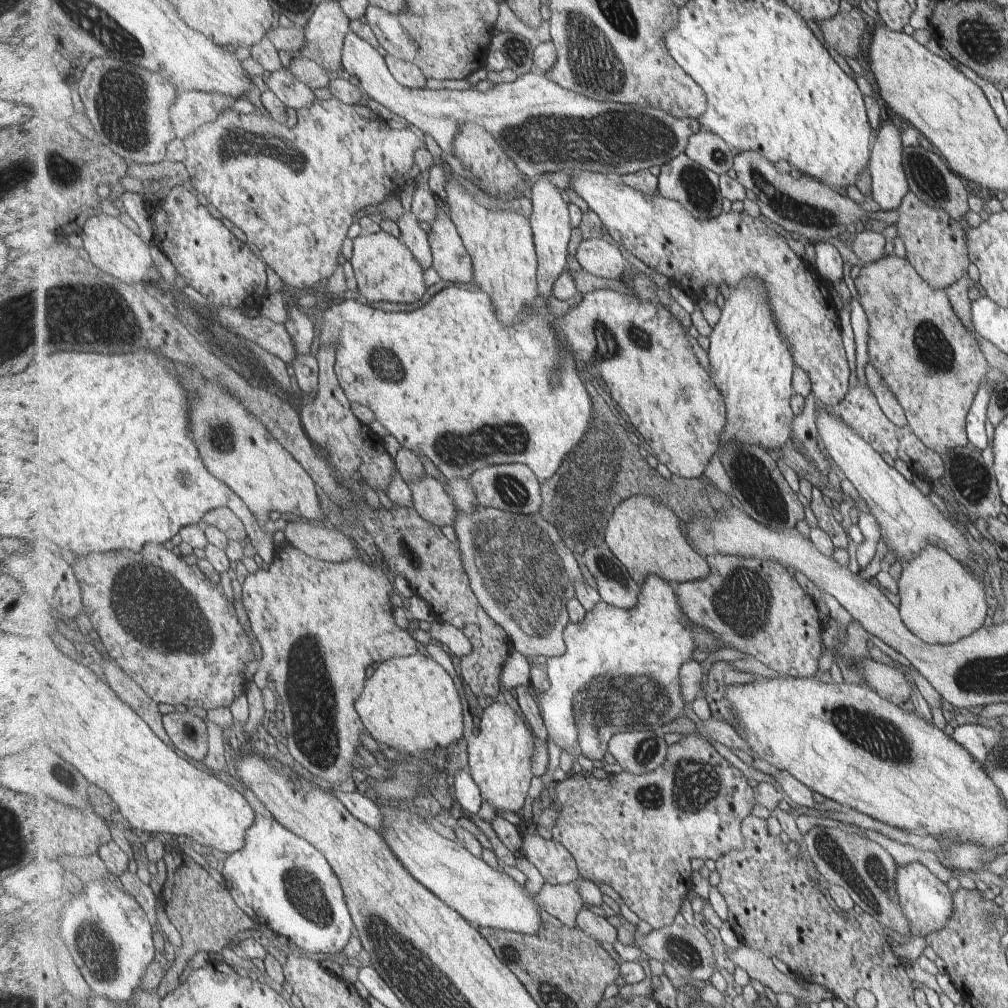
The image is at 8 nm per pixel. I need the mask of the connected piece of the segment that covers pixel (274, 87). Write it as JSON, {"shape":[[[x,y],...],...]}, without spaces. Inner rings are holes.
{"shape":[[[290,67],[266,75],[262,82],[265,88],[272,90],[289,108],[297,112],[311,108],[318,100],[315,89],[298,78]]]}

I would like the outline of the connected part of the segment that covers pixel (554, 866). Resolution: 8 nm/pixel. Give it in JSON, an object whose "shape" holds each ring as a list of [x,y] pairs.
{"shape":[[[536,833],[524,838],[524,854],[543,874],[547,884],[564,885],[582,879],[571,851],[554,838],[544,840]]]}

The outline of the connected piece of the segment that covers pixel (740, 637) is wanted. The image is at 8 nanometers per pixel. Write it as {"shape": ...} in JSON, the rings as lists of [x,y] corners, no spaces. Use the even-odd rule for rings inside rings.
{"shape":[[[710,555],[711,576],[704,580],[679,583],[674,587],[678,604],[687,618],[702,627],[707,627],[717,637],[725,639],[741,652],[753,655],[764,665],[780,672],[782,676],[814,677],[821,671],[820,658],[825,650],[822,642],[820,610],[808,590],[797,582],[800,574],[786,569],[779,563],[761,559],[748,559],[733,555]]]}

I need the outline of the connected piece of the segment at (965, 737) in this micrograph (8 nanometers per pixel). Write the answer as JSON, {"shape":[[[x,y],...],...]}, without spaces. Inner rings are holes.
{"shape":[[[972,724],[957,725],[951,738],[980,764],[988,759],[992,748],[998,745],[1000,740],[999,732],[996,730]]]}

